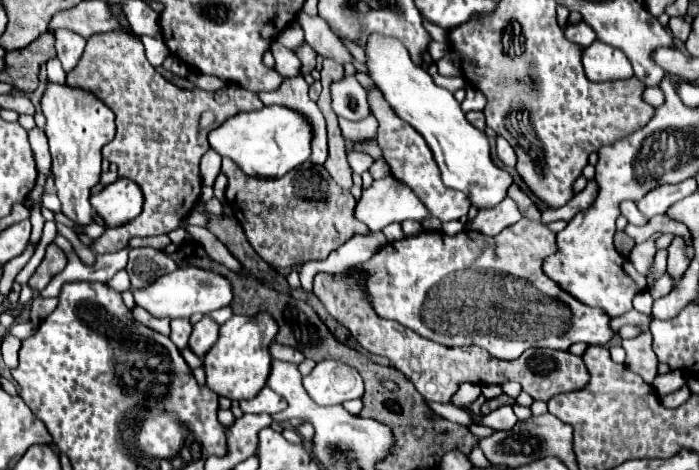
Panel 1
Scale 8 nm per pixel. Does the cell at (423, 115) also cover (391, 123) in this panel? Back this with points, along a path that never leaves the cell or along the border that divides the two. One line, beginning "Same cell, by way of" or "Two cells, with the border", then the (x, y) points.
Two cells, with the border (379, 90), (383, 93), (386, 101), (394, 108), (398, 117), (410, 123), (422, 135), (432, 154)

